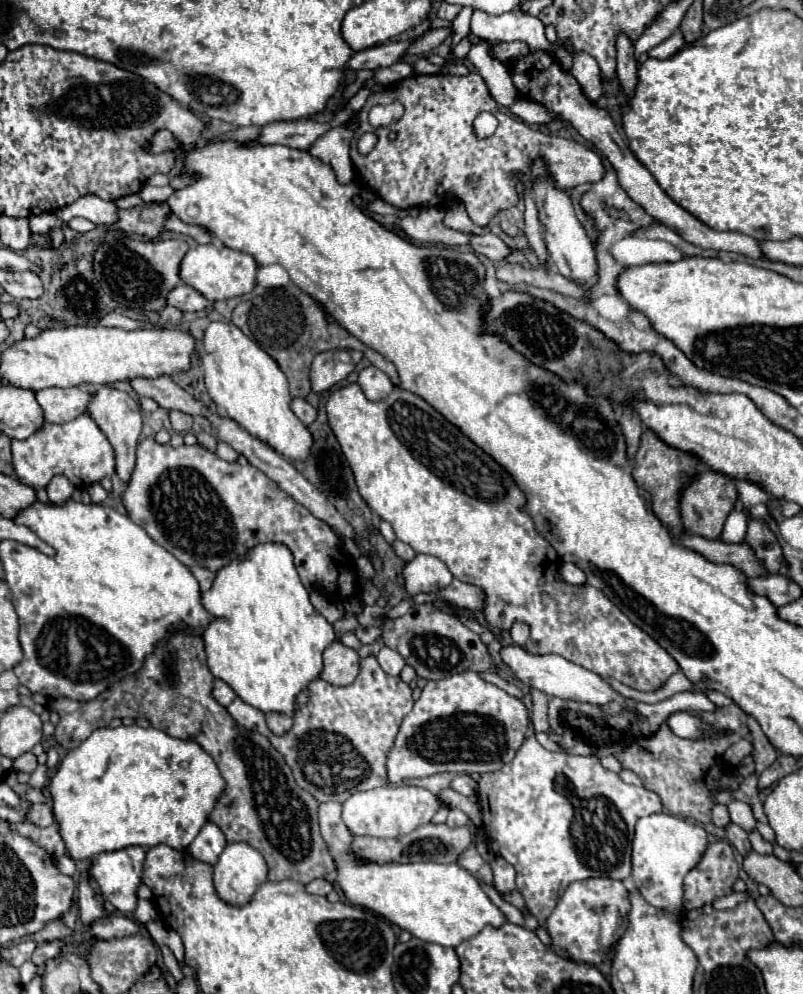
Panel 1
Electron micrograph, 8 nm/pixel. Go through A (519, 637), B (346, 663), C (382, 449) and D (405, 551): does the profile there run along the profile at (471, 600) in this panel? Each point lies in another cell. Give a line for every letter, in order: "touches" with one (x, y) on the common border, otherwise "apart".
A: apart
B: apart
C: touches (476, 585)
D: apart

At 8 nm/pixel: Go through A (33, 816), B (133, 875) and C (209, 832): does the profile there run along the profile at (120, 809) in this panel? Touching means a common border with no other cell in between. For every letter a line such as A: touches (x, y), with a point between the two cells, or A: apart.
A: touches (52, 813)
B: touches (119, 849)
C: touches (196, 836)

